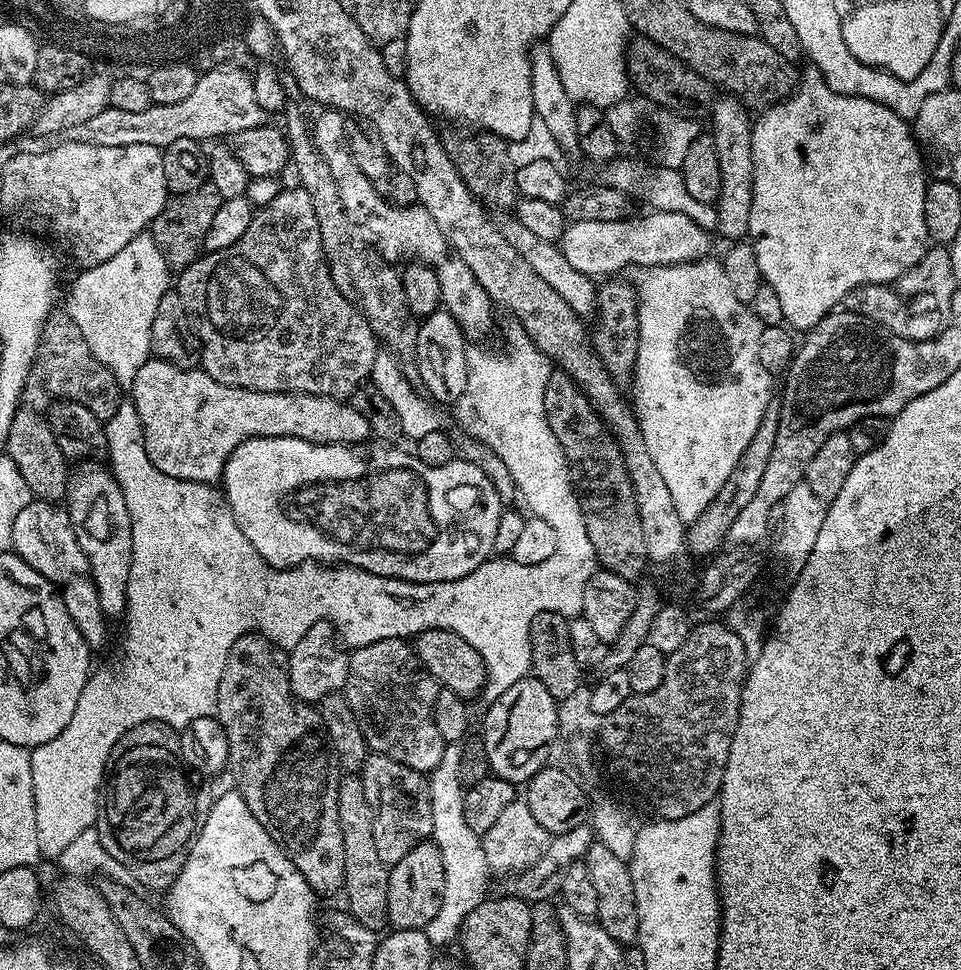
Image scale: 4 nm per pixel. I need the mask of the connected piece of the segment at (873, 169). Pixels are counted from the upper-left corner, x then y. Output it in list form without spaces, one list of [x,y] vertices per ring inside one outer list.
[[[808,66],[805,72],[803,69],[799,73],[796,91],[788,99],[771,104],[755,117],[752,126],[752,149],[754,150],[754,202],[750,206],[748,236],[754,254],[758,258],[760,279],[763,283],[774,286],[774,294],[778,294],[778,303],[782,306],[784,324],[789,329],[797,333],[800,331],[800,334],[807,333],[818,322],[822,322],[822,318],[829,312],[843,305],[857,288],[863,288],[866,284],[891,284],[893,280],[910,271],[928,252],[930,241],[924,213],[926,190],[929,186],[929,181],[924,180],[926,161],[909,121],[894,114],[894,110],[870,98],[847,96],[834,91],[815,66]]]

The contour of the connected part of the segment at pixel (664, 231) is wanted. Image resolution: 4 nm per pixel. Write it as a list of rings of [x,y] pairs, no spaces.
[[[652,210],[646,213],[640,218],[632,216],[614,222],[570,222],[558,247],[570,266],[593,278],[617,275],[628,266],[684,264],[688,263],[688,256],[700,260],[709,255],[711,235],[692,218],[679,212]]]

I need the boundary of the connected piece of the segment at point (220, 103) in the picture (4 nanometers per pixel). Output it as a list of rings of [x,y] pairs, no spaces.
[[[229,66],[221,67],[212,68],[208,73],[205,71],[201,75],[198,86],[194,86],[194,91],[182,102],[174,102],[173,104],[152,103],[146,110],[118,110],[109,106],[95,114],[94,118],[66,129],[62,133],[63,139],[68,142],[90,143],[95,146],[145,145],[163,150],[166,146],[170,146],[170,142],[178,142],[178,138],[212,142],[217,138],[231,137],[233,132],[261,127],[265,123],[266,113],[255,98],[253,77],[247,71],[232,69]]]

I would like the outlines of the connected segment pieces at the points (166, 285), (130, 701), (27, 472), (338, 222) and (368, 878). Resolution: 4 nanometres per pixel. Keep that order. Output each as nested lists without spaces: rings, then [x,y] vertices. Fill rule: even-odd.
[[[143,232],[106,262],[78,274],[64,311],[81,330],[94,358],[110,369],[121,389],[131,389],[138,370],[151,357],[151,327],[162,296],[171,289],[172,270],[151,233]]]
[[[515,322],[509,324],[509,328],[504,332],[505,352],[495,352],[492,348],[474,348],[474,346],[467,349],[468,373],[466,374],[466,386],[465,392],[457,395],[454,400],[454,407],[456,406],[455,423],[466,434],[470,434],[478,439],[479,442],[485,443],[491,450],[494,450],[495,454],[502,458],[502,461],[506,462],[506,467],[510,470],[510,474],[513,475],[516,483],[519,499],[521,501],[524,499],[528,503],[529,509],[527,508],[527,511],[532,516],[542,518],[542,522],[546,522],[546,526],[550,526],[550,530],[554,530],[554,538],[556,539],[554,554],[550,554],[550,558],[546,558],[546,562],[538,562],[534,566],[522,566],[510,558],[489,558],[485,560],[482,566],[478,566],[478,570],[466,574],[460,580],[443,580],[442,582],[428,582],[427,584],[415,584],[409,580],[386,578],[378,574],[370,574],[361,568],[325,566],[315,562],[305,562],[296,565],[294,568],[272,568],[258,554],[258,550],[254,550],[254,546],[250,546],[246,534],[242,534],[242,530],[236,525],[236,520],[232,517],[232,513],[229,512],[227,503],[218,499],[217,489],[213,485],[199,484],[193,480],[183,480],[182,478],[174,478],[170,474],[162,474],[162,470],[158,470],[158,466],[154,466],[154,462],[150,462],[150,458],[144,449],[142,418],[138,418],[138,410],[130,398],[121,399],[118,410],[111,418],[104,421],[104,433],[106,434],[106,446],[108,447],[106,460],[110,465],[112,476],[122,490],[122,498],[126,498],[126,510],[130,510],[130,526],[132,527],[132,561],[130,562],[130,578],[126,586],[126,602],[128,604],[124,607],[124,615],[122,617],[122,623],[124,623],[124,649],[120,652],[120,669],[113,676],[108,672],[99,672],[99,670],[93,671],[89,675],[86,686],[82,686],[82,694],[78,694],[78,706],[74,706],[74,714],[70,717],[70,722],[66,722],[66,730],[62,730],[62,734],[58,734],[58,738],[50,738],[50,742],[31,749],[30,774],[34,774],[34,822],[38,822],[38,850],[41,857],[48,858],[48,856],[51,856],[51,858],[57,858],[62,854],[66,846],[69,846],[70,842],[78,837],[78,834],[82,834],[84,830],[93,827],[97,823],[98,817],[102,812],[102,789],[106,779],[108,755],[112,753],[113,746],[119,742],[120,737],[124,733],[129,732],[135,724],[141,724],[147,720],[160,720],[164,724],[169,724],[171,728],[179,730],[185,728],[190,722],[194,722],[194,718],[206,718],[215,713],[220,671],[226,662],[228,651],[234,646],[234,642],[238,642],[238,638],[242,638],[247,632],[259,632],[261,636],[272,640],[279,648],[290,650],[300,641],[302,634],[306,634],[306,630],[310,630],[310,626],[314,626],[314,622],[328,620],[335,626],[345,649],[363,648],[367,650],[370,642],[378,642],[383,645],[386,638],[412,638],[428,628],[450,630],[454,634],[458,634],[458,638],[466,638],[466,642],[470,642],[470,646],[474,646],[474,650],[478,650],[478,654],[482,656],[482,662],[488,671],[482,696],[488,702],[502,698],[502,694],[506,694],[506,690],[510,690],[510,686],[514,686],[514,682],[518,682],[523,676],[531,673],[530,630],[532,629],[534,618],[540,612],[557,612],[569,618],[581,615],[583,610],[583,592],[586,590],[588,580],[591,579],[594,573],[594,553],[592,551],[592,543],[588,537],[586,512],[580,509],[580,504],[576,501],[578,493],[572,487],[572,479],[568,473],[568,463],[562,454],[562,446],[558,446],[558,438],[554,438],[554,430],[550,430],[550,422],[546,422],[544,395],[546,394],[546,382],[550,382],[550,374],[554,370],[554,365],[546,354],[542,354],[536,349],[534,342],[526,334],[524,328],[521,328]]]
[[[27,406],[17,408],[2,448],[14,466],[18,466],[22,478],[26,478],[26,486],[30,486],[35,499],[60,502],[67,497],[70,464],[64,459],[58,438],[54,438],[54,430],[48,425],[48,417],[44,412],[35,412]]]
[[[285,73],[281,77],[281,86],[286,96],[282,118],[286,124],[284,133],[288,139],[290,160],[293,169],[296,168],[299,187],[306,190],[313,203],[314,214],[318,219],[319,234],[322,237],[324,256],[328,260],[328,268],[331,270],[335,285],[338,286],[339,292],[363,314],[372,332],[375,333],[377,339],[381,340],[385,349],[394,355],[411,388],[419,396],[427,397],[429,393],[417,359],[420,322],[406,306],[401,273],[393,269],[395,267],[391,261],[385,259],[380,251],[373,250],[369,244],[367,229],[354,222],[350,218],[350,214],[346,213],[338,186],[335,185],[334,174],[331,173],[330,166],[322,158],[322,154],[313,140],[312,118],[311,115],[308,116],[311,105],[302,94],[298,80],[292,73]]]
[[[348,774],[338,786],[338,826],[342,826],[342,858],[344,859],[344,886],[342,895],[348,899],[347,911],[362,926],[380,930],[388,924],[388,870],[389,865],[378,858],[374,846],[374,814],[366,802],[366,786],[359,775]]]

